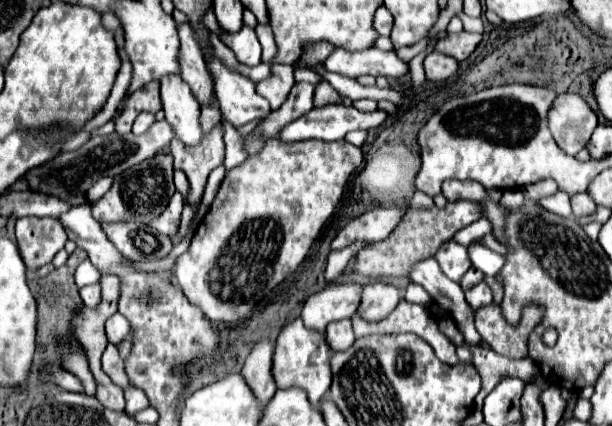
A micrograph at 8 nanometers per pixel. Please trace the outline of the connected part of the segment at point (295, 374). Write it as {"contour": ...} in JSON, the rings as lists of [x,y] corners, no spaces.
{"contour":[[[294,318],[292,322],[288,322],[282,328],[282,332],[276,340],[276,356],[272,358],[276,386],[278,388],[292,388],[292,386],[304,388],[308,392],[308,398],[312,400],[312,404],[318,406],[332,382],[330,354],[332,354],[332,348],[326,342],[326,334],[322,334],[318,330],[310,330],[304,326],[302,318]]]}

